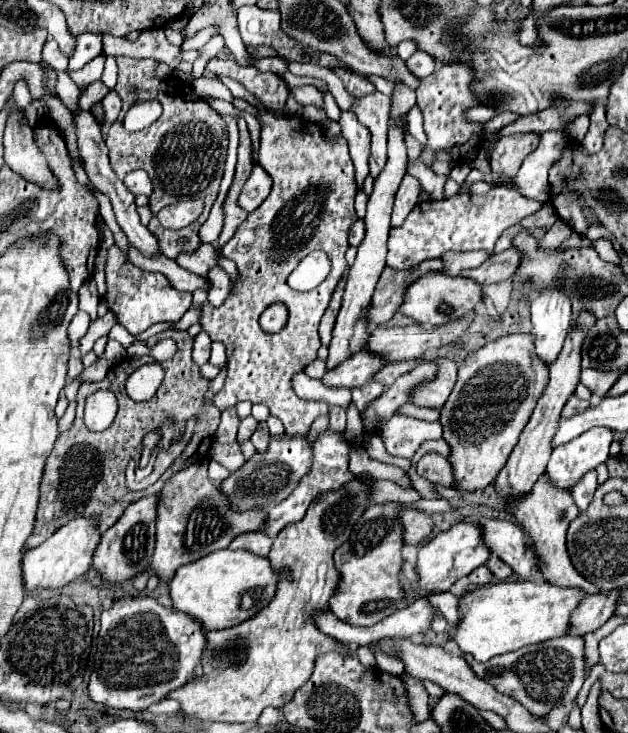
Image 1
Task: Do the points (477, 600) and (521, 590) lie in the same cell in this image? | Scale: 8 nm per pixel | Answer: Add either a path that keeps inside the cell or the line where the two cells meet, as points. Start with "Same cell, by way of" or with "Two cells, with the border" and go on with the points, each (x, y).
Same cell, by way of (496, 599)

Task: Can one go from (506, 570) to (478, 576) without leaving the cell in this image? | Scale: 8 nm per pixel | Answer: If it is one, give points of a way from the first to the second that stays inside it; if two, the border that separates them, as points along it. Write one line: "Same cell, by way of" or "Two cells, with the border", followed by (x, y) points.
Two cells, with the border (487, 564), (488, 569), (490, 569), (490, 571), (494, 574), (496, 581)

